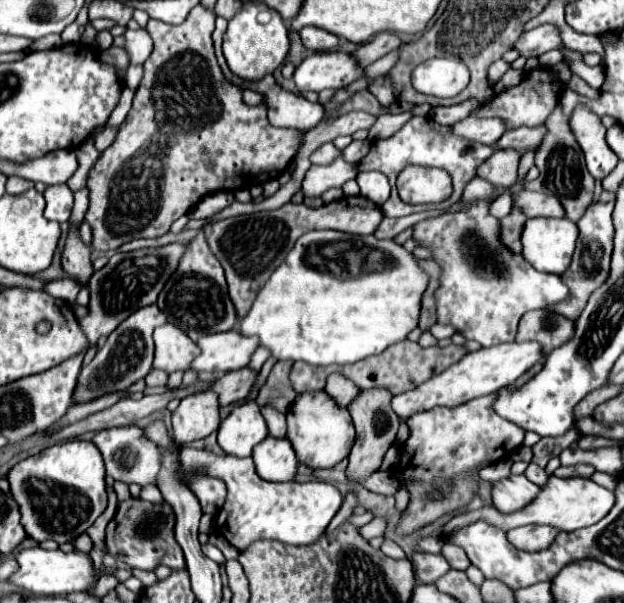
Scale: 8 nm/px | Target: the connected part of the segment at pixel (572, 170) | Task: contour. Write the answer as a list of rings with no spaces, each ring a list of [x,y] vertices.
[[[561,101],[553,109],[553,115],[549,115],[549,119],[545,121],[545,127],[547,127],[547,135],[541,141],[541,147],[537,147],[537,151],[535,151],[535,163],[543,163],[543,167],[539,167],[539,177],[531,183],[525,183],[523,189],[555,195],[561,201],[561,205],[565,207],[565,213],[567,213],[565,217],[571,221],[577,221],[577,219],[581,219],[581,215],[593,201],[595,179],[589,175],[589,171],[585,167],[583,151],[577,145],[577,141],[573,139],[569,123],[561,111]]]

